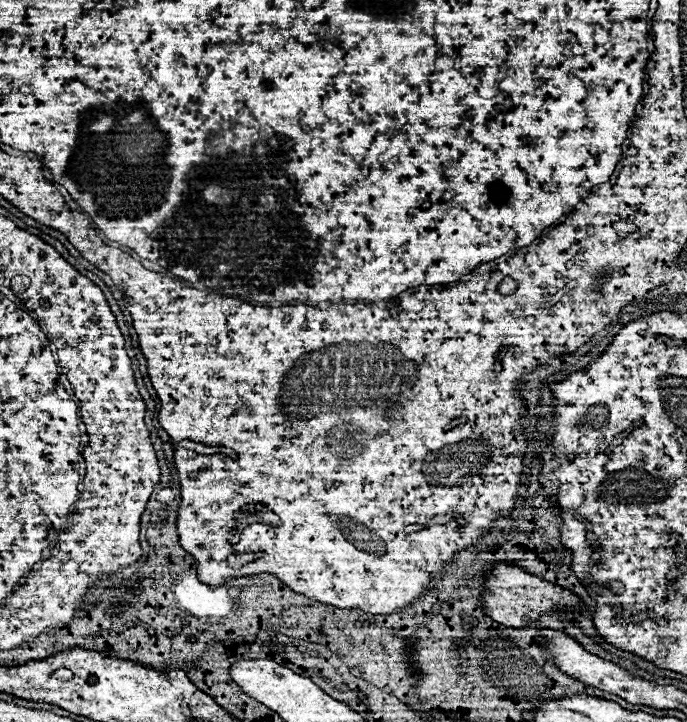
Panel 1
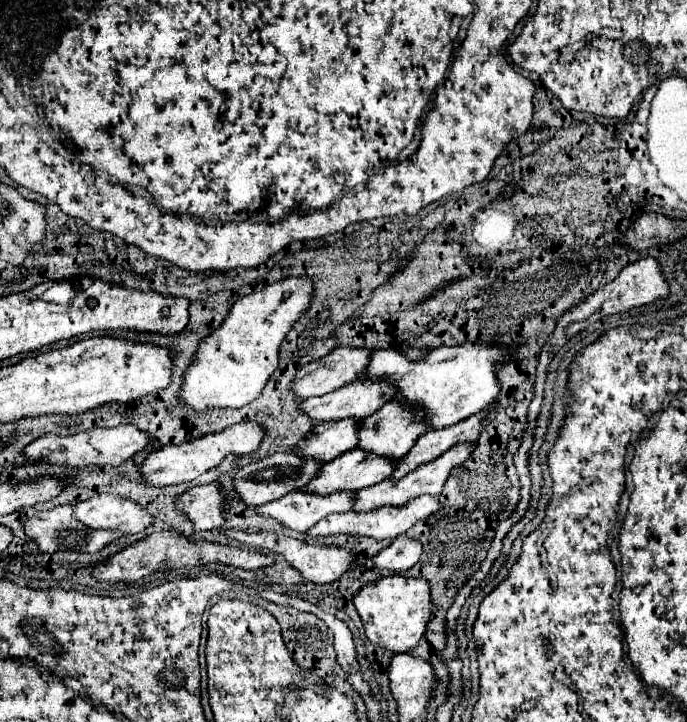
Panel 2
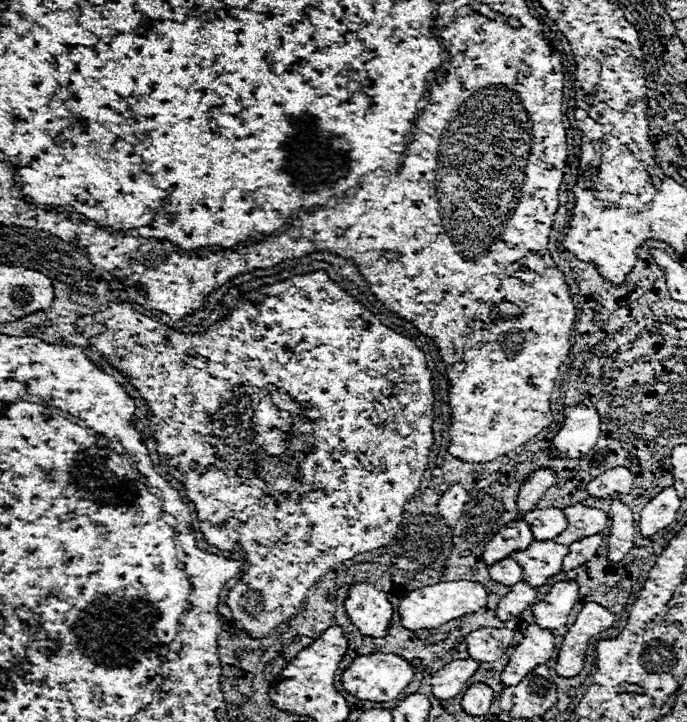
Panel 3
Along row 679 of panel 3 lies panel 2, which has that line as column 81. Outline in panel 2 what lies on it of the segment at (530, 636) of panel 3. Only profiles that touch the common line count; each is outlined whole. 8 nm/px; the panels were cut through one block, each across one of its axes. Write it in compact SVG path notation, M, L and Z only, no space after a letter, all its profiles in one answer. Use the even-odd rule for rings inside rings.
M98 494L98 496L92 496L86 502L78 502L74 506L72 516L76 516L76 520L80 520L84 526L88 526L92 530L116 530L116 532L122 532L124 536L142 532L152 522L152 516L142 506L138 506L138 504L130 502L130 500L112 496L112 494Z

